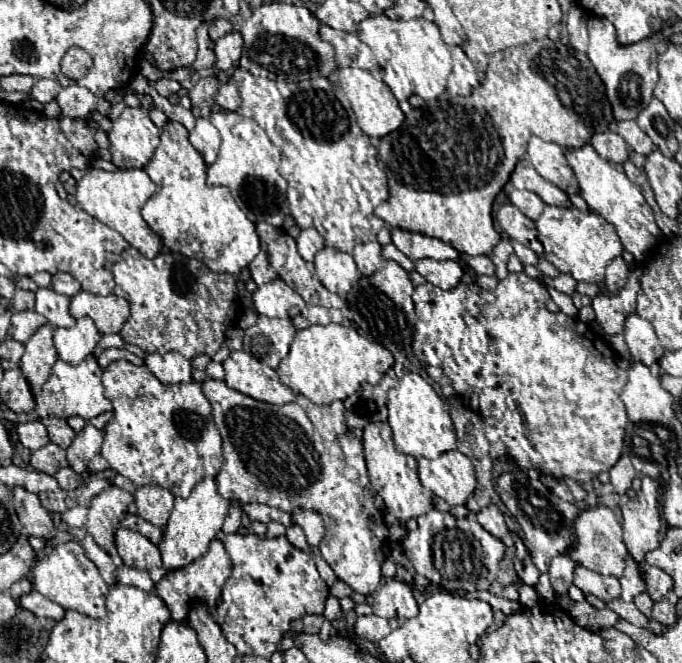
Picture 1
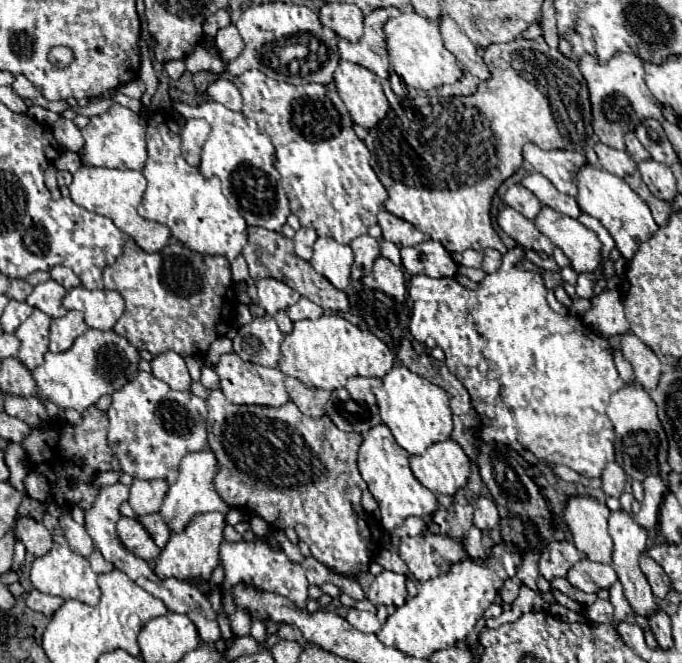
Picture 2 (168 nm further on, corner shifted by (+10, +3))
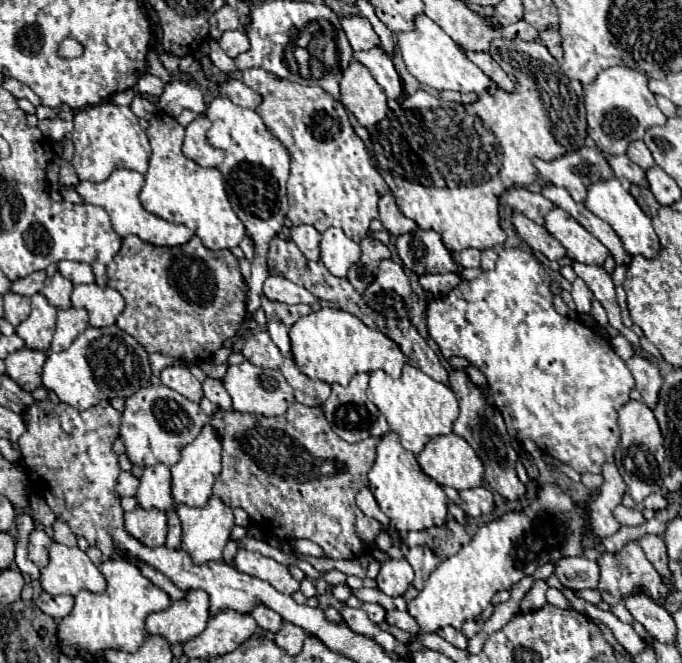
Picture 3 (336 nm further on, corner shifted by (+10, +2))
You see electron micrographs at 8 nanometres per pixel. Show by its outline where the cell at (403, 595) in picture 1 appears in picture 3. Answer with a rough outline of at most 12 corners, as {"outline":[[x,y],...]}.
{"outline":[[406,559],[382,563],[376,583],[386,595],[404,595],[412,579]]}

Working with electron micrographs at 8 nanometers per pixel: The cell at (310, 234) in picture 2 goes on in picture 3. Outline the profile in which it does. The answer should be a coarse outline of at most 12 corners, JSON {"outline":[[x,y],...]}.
{"outline":[[312,225],[292,227],[292,241],[306,259],[318,261],[320,233]]}

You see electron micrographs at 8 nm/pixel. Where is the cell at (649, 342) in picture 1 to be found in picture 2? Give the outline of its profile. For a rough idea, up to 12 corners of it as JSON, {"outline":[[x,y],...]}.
{"outline":[[632,332],[622,334],[622,354],[646,390],[658,384],[658,356]]}

